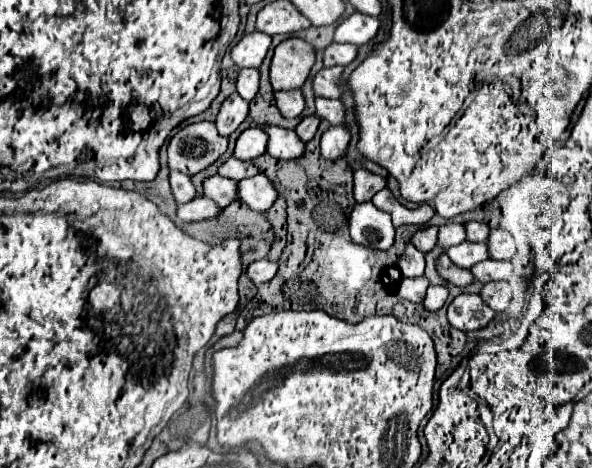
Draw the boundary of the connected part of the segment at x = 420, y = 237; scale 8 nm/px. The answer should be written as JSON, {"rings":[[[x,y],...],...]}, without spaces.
{"rings":[[[428,227],[428,229],[420,229],[414,237],[412,243],[416,249],[420,249],[422,253],[432,251],[438,245],[438,227]]]}

